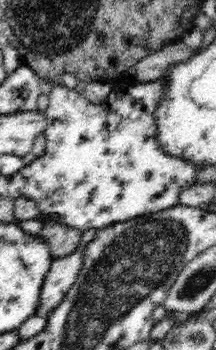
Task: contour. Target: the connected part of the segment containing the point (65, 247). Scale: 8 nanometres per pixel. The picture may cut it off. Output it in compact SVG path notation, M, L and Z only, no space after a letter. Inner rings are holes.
M60 222L46 224L39 233L55 259L64 258L77 250L81 235L77 229Z

